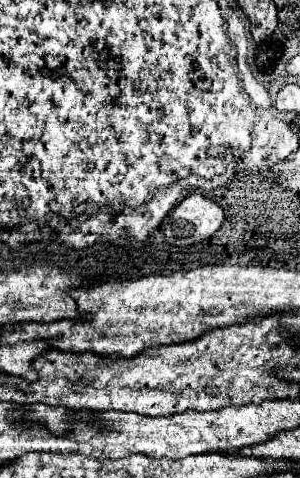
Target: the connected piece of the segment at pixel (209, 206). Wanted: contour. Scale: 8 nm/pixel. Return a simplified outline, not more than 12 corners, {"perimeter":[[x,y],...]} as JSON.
{"perimeter":[[192,193],[164,223],[170,245],[186,247],[212,237],[222,207]]}

